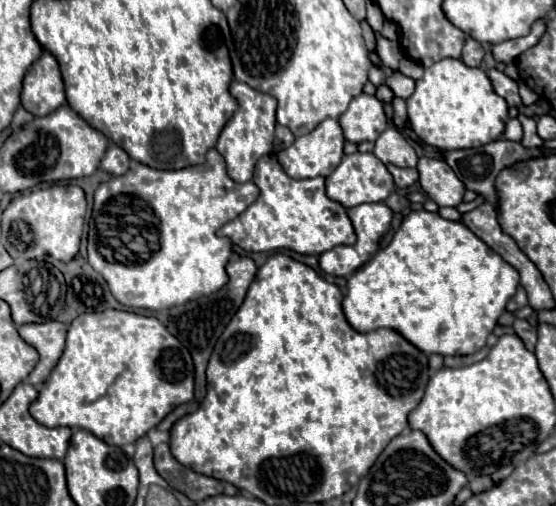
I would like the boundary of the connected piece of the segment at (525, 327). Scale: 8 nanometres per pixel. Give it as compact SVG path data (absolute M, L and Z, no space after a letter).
M515 319L513 323L513 331L517 333L517 337L527 345L527 349L535 349L537 343L537 329L527 321L527 319Z

